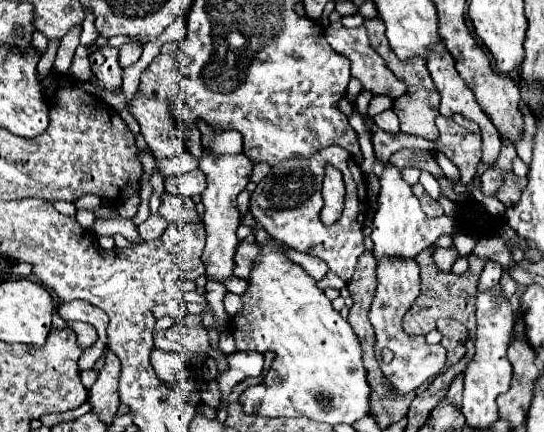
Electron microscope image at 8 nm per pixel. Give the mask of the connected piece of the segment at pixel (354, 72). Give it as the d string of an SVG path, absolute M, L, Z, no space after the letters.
M331 26L325 30L325 38L329 42L329 46L345 56L349 62L351 62L351 76L359 78L363 82L363 90L369 90L371 94L385 94L393 100L401 98L403 94L407 94L407 86L403 80L399 80L385 64L385 60L371 48L369 44L369 38L367 38L367 32L365 32L365 26L359 26L359 28L345 28L341 26L339 30L333 30Z

